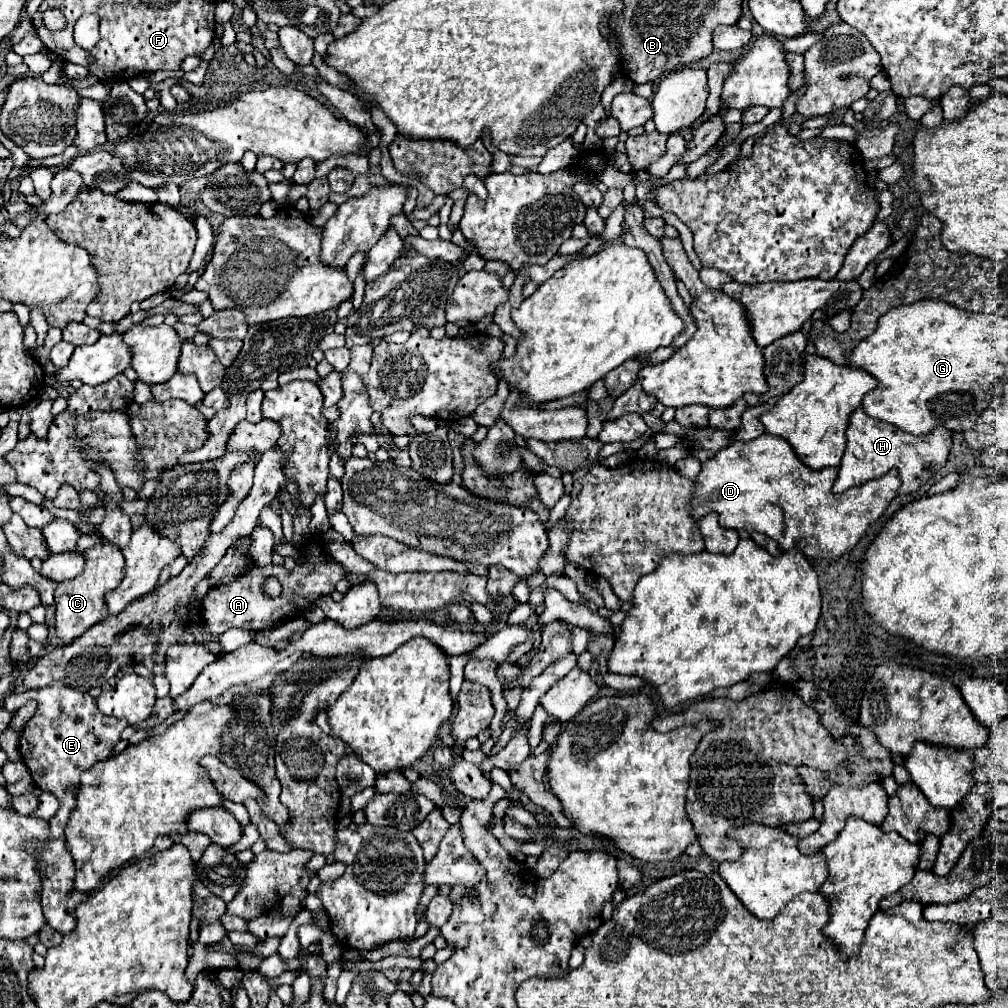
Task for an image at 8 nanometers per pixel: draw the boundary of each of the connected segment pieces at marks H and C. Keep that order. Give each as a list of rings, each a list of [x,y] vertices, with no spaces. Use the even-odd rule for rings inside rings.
[[[862,408],[854,410],[850,416],[850,424],[846,430],[846,452],[842,456],[840,472],[834,482],[834,492],[844,492],[852,486],[860,486],[872,478],[884,476],[890,468],[898,468],[902,486],[900,494],[910,494],[918,490],[924,480],[928,480],[936,470],[940,470],[950,454],[952,434],[948,428],[934,428],[930,434],[914,436],[904,430],[898,430],[892,424],[870,418]]]
[[[100,544],[100,546],[88,548],[84,552],[84,556],[86,556],[86,568],[74,580],[64,580],[56,588],[54,630],[56,630],[56,638],[60,644],[70,644],[74,638],[82,636],[92,624],[108,618],[108,606],[104,602],[104,594],[114,590],[122,580],[124,556],[122,556],[120,548],[116,548],[114,544]]]

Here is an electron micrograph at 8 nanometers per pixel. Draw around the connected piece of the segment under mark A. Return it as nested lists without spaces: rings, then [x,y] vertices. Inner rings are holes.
[[[322,543],[305,545],[302,548],[301,557],[296,562],[294,570],[288,570],[288,568],[278,566],[278,564],[268,564],[268,566],[252,564],[242,574],[234,576],[228,584],[220,584],[220,586],[210,588],[210,592],[202,600],[204,616],[200,616],[200,618],[204,618],[204,622],[208,624],[208,628],[214,636],[226,632],[232,626],[260,632],[260,630],[276,626],[280,622],[280,618],[294,616],[294,610],[304,612],[318,598],[332,594],[338,580],[350,576],[350,572],[340,562],[336,562],[334,558],[330,558],[325,553]],[[270,574],[274,574],[282,582],[282,594],[278,598],[270,598],[270,596],[264,596],[260,592],[264,578]]]

